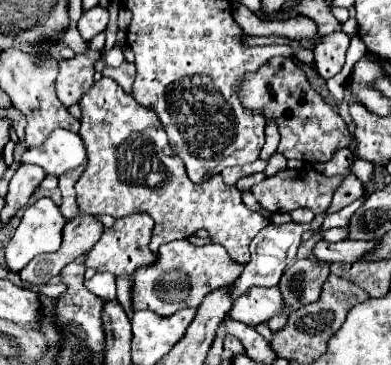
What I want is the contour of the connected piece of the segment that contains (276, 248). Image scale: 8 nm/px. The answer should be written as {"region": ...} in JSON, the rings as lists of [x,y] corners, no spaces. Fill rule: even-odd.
{"region":[[[326,212],[318,214],[309,224],[297,224],[297,222],[289,222],[289,224],[267,224],[263,230],[259,230],[259,234],[251,240],[249,246],[249,251],[251,253],[250,261],[247,263],[241,276],[235,281],[234,287],[229,294],[232,303],[252,286],[277,286],[283,272],[286,270],[287,264],[291,264],[291,262],[295,260],[297,246],[301,244],[303,232],[305,232],[305,230],[319,228],[327,215]]]}

